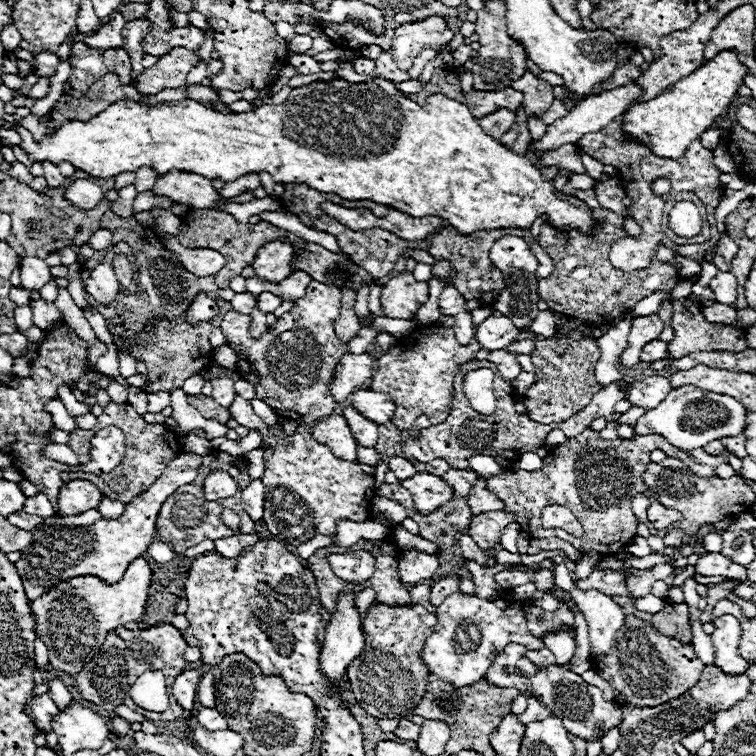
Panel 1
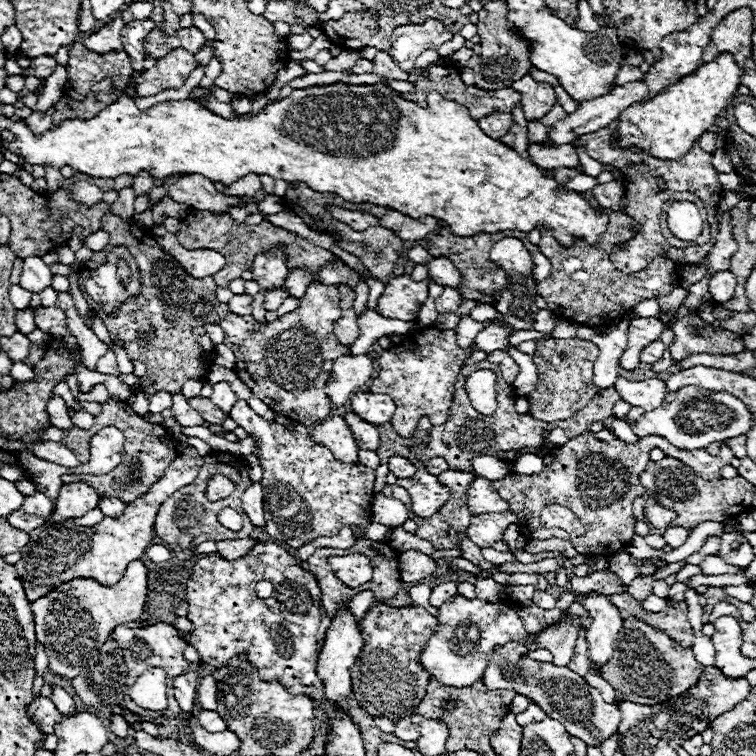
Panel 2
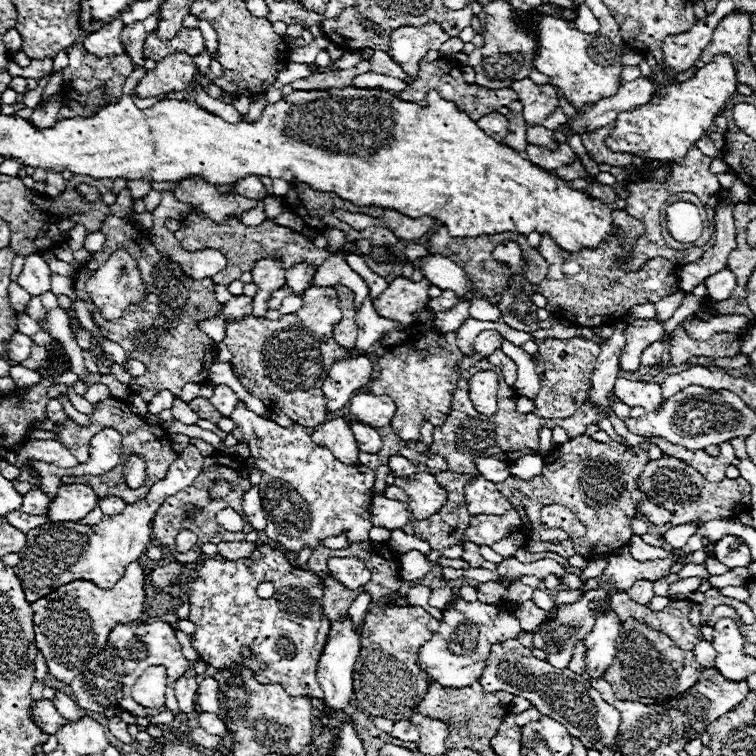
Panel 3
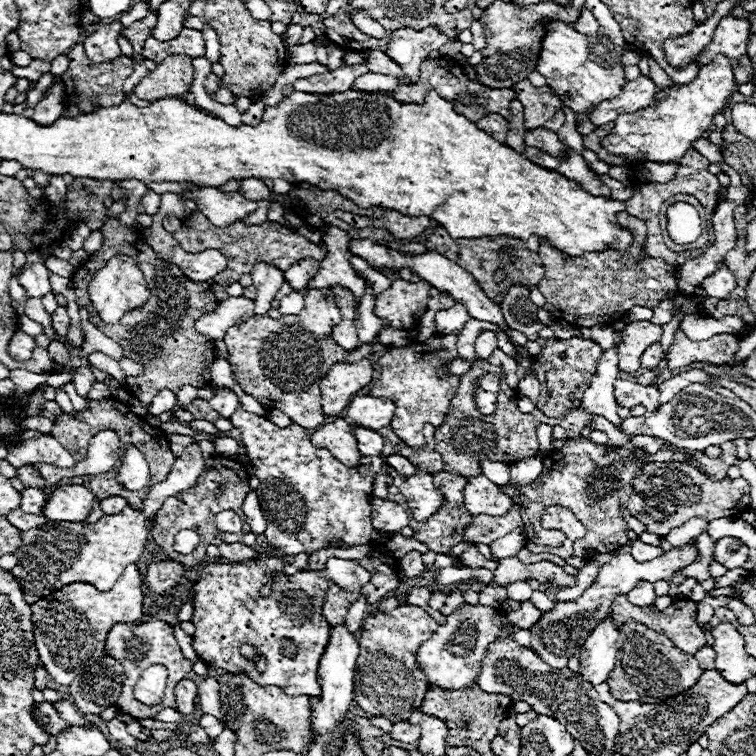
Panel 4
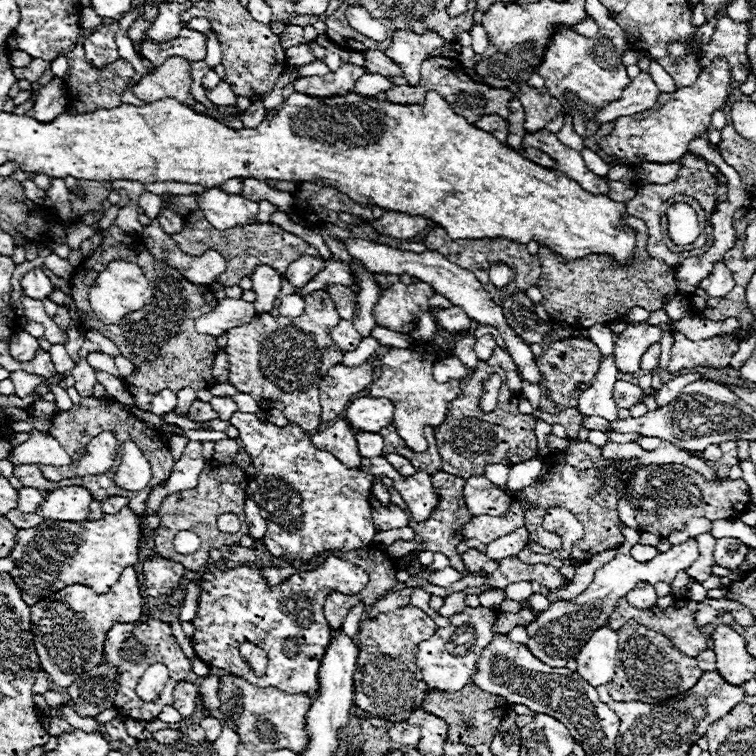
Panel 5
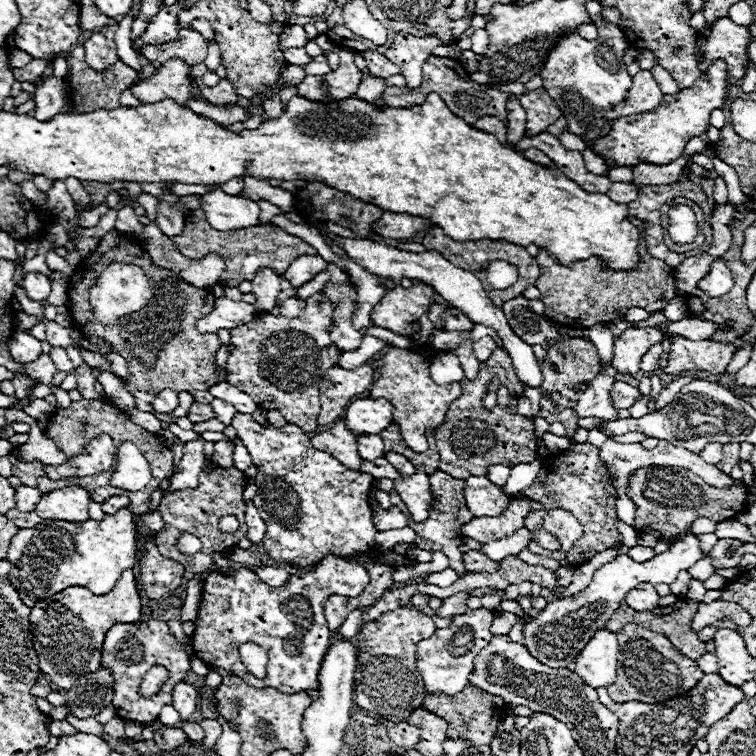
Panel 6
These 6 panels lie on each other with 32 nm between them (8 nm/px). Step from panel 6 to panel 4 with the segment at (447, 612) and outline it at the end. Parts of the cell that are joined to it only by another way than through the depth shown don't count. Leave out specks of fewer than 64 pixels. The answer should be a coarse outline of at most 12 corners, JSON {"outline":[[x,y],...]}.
{"outline":[[450,594],[446,604],[440,608],[444,616],[458,610],[464,596]]}

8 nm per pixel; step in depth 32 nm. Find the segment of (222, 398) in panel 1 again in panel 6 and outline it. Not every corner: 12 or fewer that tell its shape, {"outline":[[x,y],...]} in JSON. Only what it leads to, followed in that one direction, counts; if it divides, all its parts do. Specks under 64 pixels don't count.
{"outline":[[214,398],[216,418],[226,426],[232,424],[234,408],[224,400]]}

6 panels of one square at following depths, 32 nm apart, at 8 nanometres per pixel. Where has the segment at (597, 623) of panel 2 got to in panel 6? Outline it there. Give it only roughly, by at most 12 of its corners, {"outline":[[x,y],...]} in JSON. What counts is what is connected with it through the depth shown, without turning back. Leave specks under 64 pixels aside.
{"outline":[[598,630],[576,656],[590,688],[610,686],[618,668],[616,634]]}

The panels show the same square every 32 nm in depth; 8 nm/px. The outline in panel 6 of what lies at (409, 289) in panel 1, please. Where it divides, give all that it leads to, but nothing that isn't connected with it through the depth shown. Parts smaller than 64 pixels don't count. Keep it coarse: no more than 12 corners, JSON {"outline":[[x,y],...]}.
{"outline":[[394,286],[370,312],[378,328],[410,338],[434,290]]}

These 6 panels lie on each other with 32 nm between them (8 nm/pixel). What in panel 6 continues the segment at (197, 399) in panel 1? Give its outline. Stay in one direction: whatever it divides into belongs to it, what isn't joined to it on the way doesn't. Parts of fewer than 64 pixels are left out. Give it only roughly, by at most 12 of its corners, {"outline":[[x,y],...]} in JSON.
{"outline":[[210,404],[190,406],[190,422],[206,422],[214,418]]}

